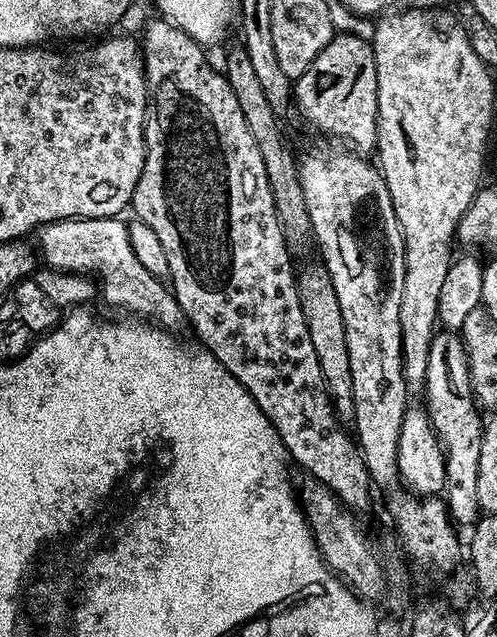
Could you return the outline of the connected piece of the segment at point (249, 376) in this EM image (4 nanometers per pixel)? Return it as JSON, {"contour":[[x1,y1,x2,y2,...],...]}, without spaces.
{"contour":[[157,18,146,28,146,33,140,36,142,58,146,66,146,74,152,85,152,99,146,109,146,119,142,129,142,136,146,140,146,157,144,170,140,174,140,182,136,184,132,201,133,215,144,222,144,226,152,226,156,238,160,238,160,246,164,246,164,255,168,258,169,287,172,289,176,302,180,306,185,323,194,327,199,336,201,347,210,352,230,373,237,378,252,394,252,398,264,410,264,414,272,422,276,434,286,448,286,455,294,460,306,471,305,475,311,480,319,480,324,487,332,490,334,497,351,510,366,508,370,504,370,488,372,481,366,464,362,461,361,451,355,437,349,431,341,428,340,417,334,411,330,395,326,393,326,383,320,370,320,362,316,358,316,349,312,346,312,338,308,338,308,326,304,322,304,310,300,310,298,297,298,281,296,267,290,259,292,253,286,246,286,239,282,233,282,223,278,221,276,206,272,198,272,190,268,186,268,174,264,170,264,158,260,158,260,146,249,134,244,134,242,111,240,102,236,102,236,94,232,94,232,86,221,71,218,72,206,61,203,45,191,38,189,31,176,27,166,18]]}

